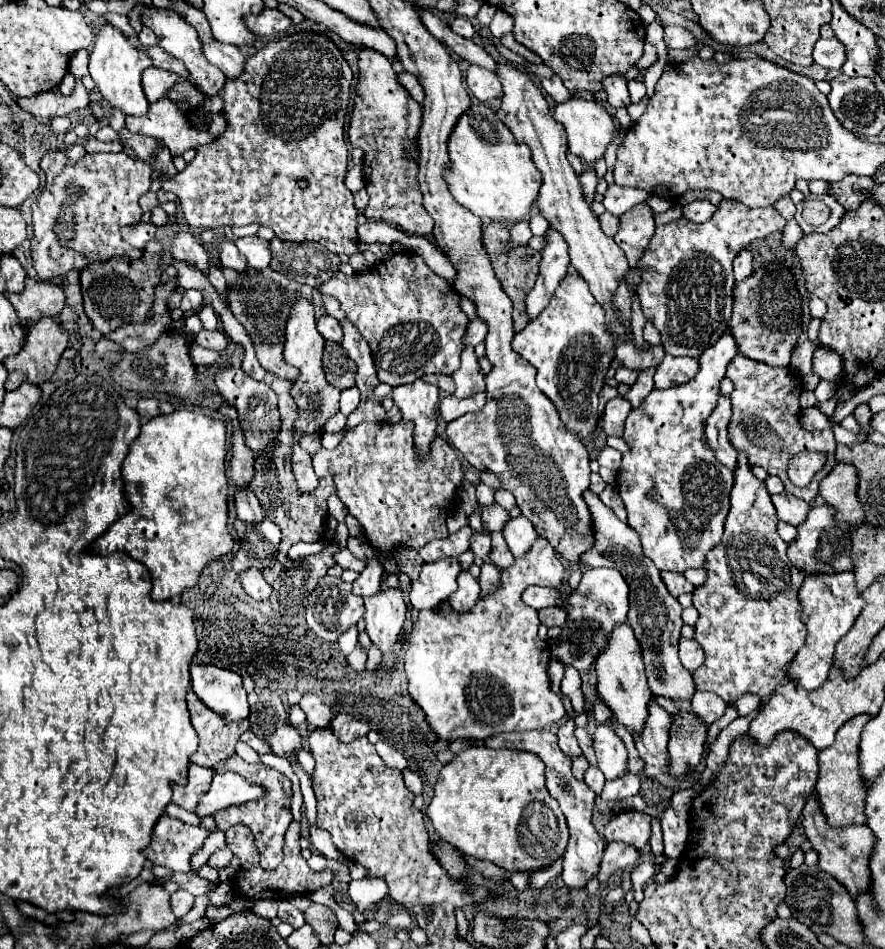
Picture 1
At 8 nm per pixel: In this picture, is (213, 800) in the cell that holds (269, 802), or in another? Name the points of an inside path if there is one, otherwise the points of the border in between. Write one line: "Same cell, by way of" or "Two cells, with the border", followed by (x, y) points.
Two cells, with the border (214, 773), (236, 772), (248, 779), (249, 782), (262, 786), (262, 789), (264, 789), (264, 794), (258, 800), (221, 810), (214, 816)

